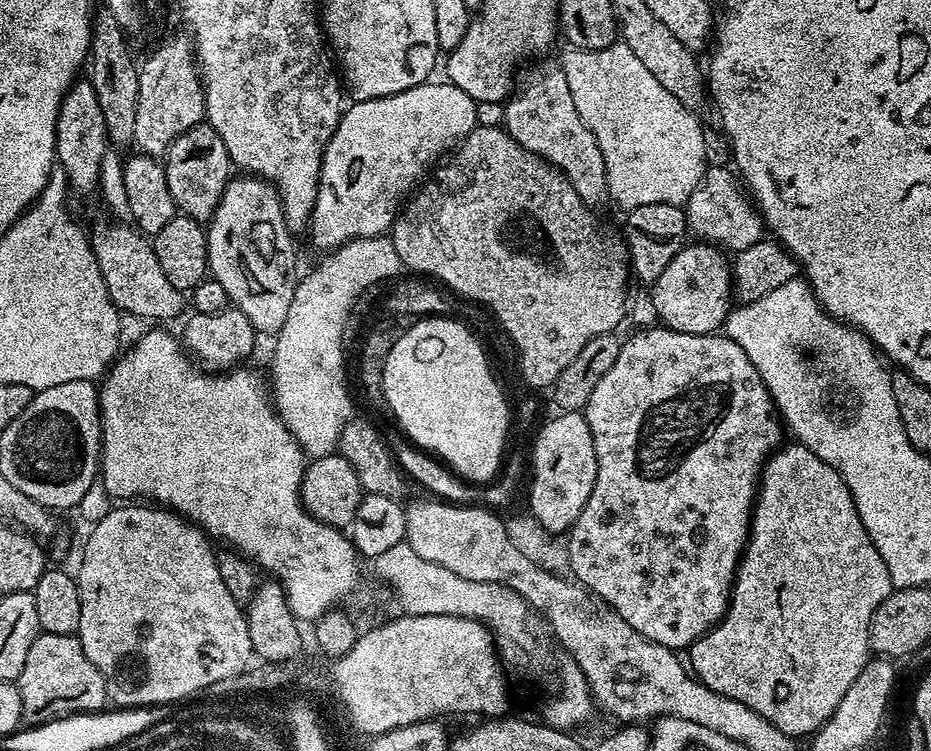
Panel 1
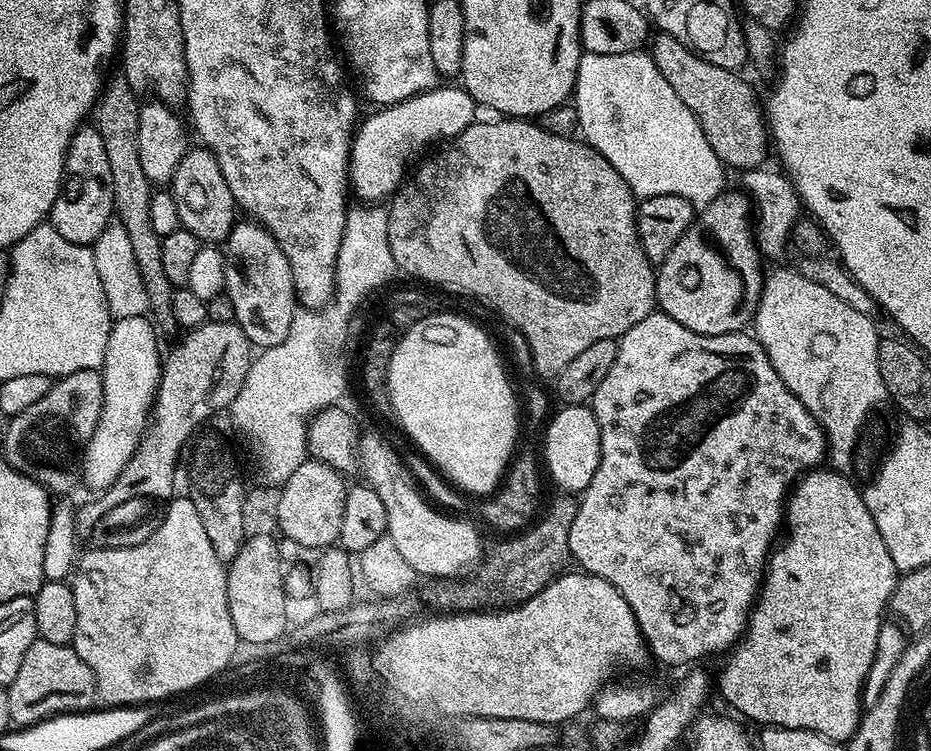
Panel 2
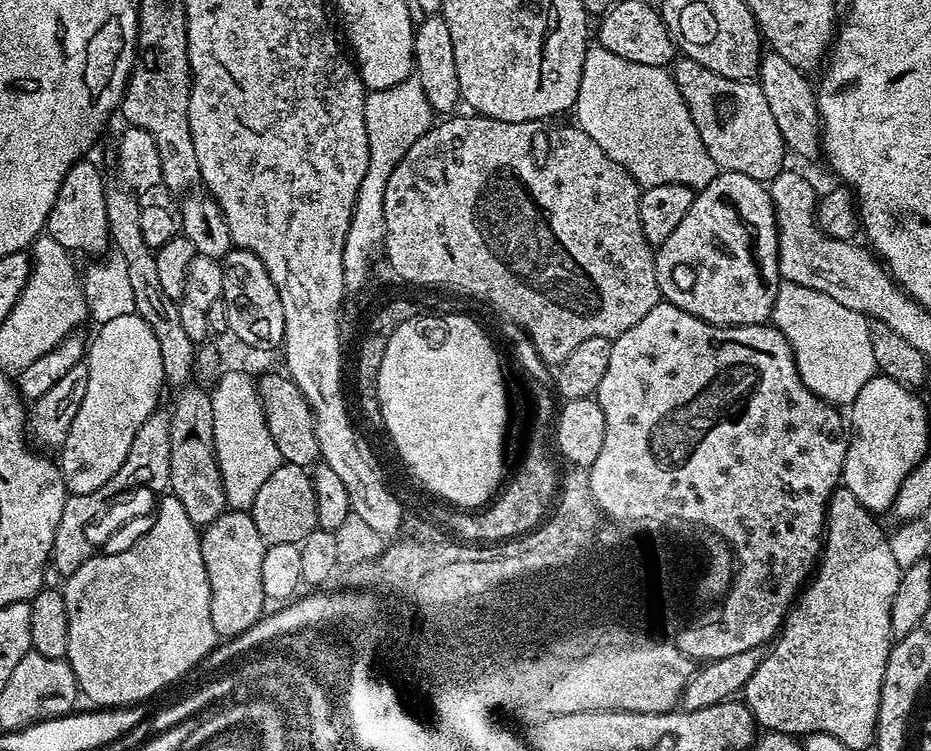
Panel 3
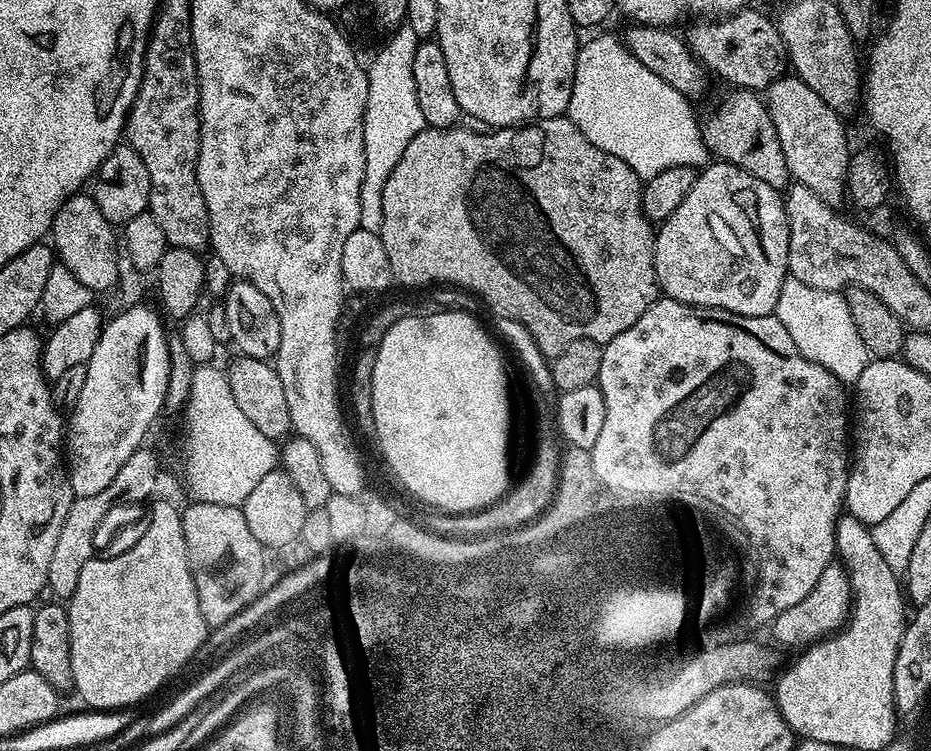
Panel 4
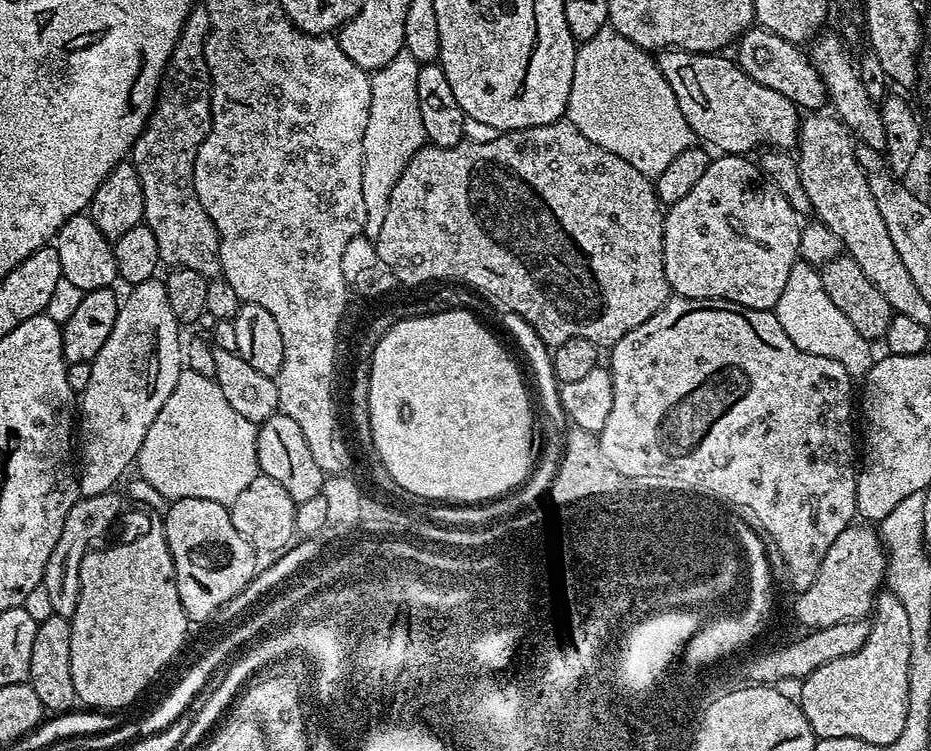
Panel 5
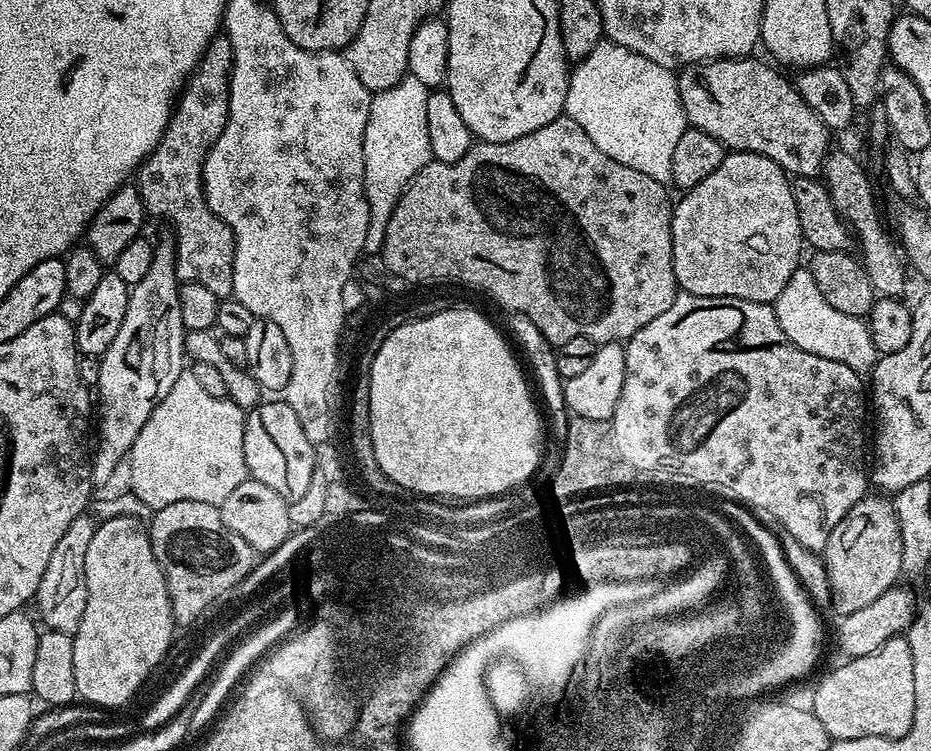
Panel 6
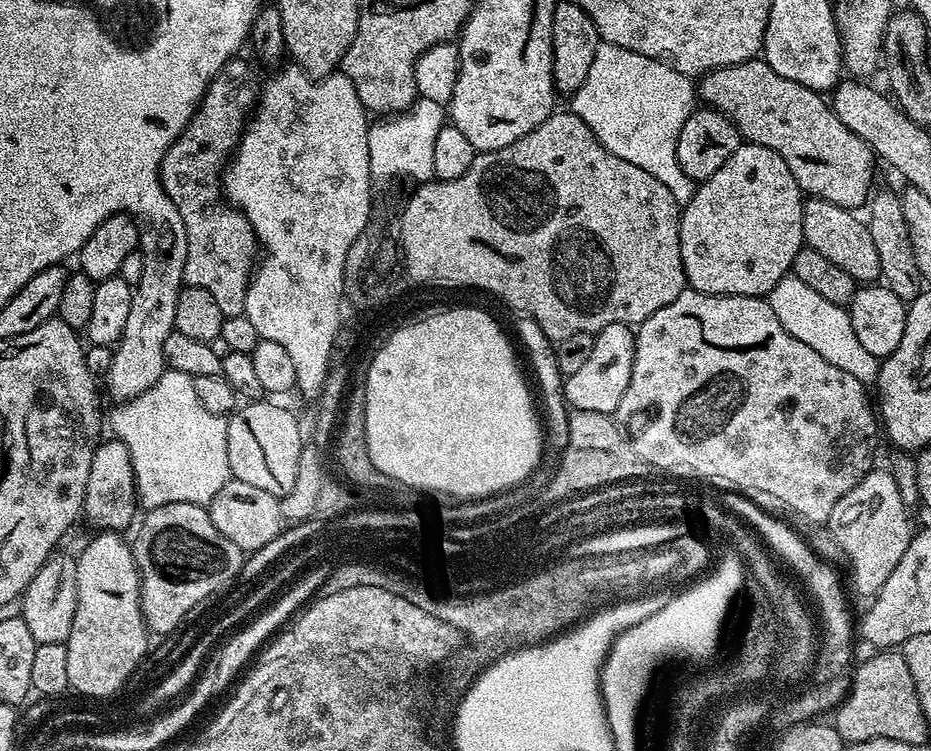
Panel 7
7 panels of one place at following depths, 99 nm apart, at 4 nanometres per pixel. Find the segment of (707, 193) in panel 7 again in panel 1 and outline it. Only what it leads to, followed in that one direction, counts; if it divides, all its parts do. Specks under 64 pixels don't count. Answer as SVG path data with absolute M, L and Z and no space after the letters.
M707 242L685 243L670 266L666 266L662 274L658 274L658 278L650 286L650 295L663 327L699 336L719 333L734 307L732 266L725 249Z

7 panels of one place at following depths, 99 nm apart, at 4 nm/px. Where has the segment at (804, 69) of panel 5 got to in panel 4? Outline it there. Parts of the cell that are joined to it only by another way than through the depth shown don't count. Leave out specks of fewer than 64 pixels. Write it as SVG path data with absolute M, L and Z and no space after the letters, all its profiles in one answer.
M741 10L711 22L697 23L700 25L686 35L686 43L693 56L713 77L721 76L740 90L766 90L785 75L789 67L788 55L784 52L784 43L773 17L748 11Z

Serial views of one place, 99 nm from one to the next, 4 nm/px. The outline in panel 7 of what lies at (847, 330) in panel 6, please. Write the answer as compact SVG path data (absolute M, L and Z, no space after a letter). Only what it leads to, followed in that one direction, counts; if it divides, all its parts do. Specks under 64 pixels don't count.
M791 274L783 276L778 286L774 286L774 290L768 293L766 299L774 314L778 314L778 322L782 322L786 334L798 338L798 342L806 342L810 350L818 350L822 358L838 366L838 370L846 370L846 374L854 374L858 382L862 382L865 386L875 385L880 373L881 357L870 354L870 350L865 350L862 342L858 342L845 305L835 304L829 302L827 298L822 298L822 294L806 286L802 278Z

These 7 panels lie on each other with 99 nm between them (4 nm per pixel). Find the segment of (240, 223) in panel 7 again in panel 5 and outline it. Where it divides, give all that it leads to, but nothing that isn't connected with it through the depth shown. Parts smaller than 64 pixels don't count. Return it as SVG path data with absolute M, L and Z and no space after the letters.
M194 6L180 32L178 42L168 59L160 91L156 97L156 107L148 115L146 126L140 137L134 142L130 153L130 162L136 168L138 178L142 182L142 198L144 199L143 223L154 230L154 238L158 241L158 254L165 265L172 268L198 270L198 274L209 278L219 277L222 273L220 261L220 231L214 226L210 214L202 210L202 202L198 202L198 194L194 190L194 162L198 158L198 146L206 142L206 134L210 134L212 125L212 79L206 66L204 47L210 30L208 12L202 6Z

